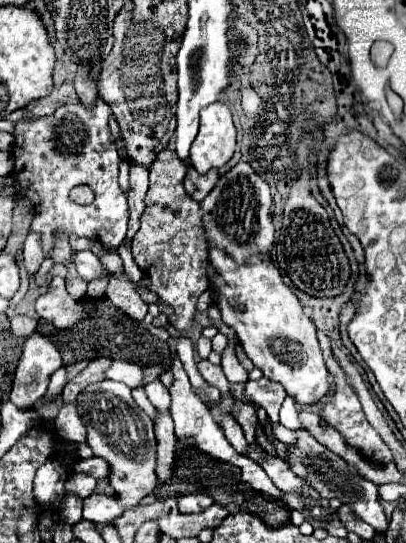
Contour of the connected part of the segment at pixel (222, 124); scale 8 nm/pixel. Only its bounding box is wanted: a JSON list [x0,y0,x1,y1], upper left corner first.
[190,103,236,173]

